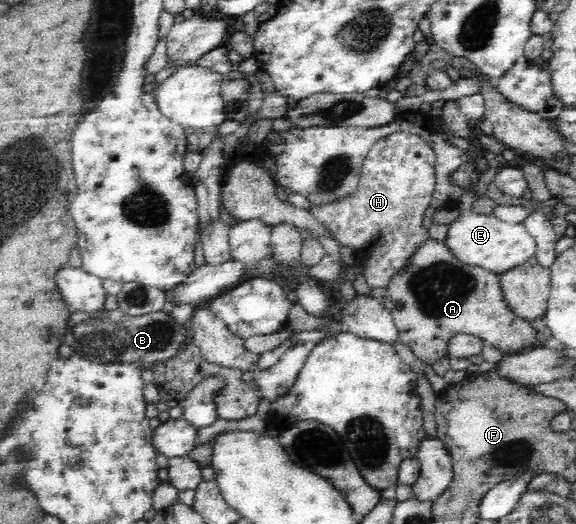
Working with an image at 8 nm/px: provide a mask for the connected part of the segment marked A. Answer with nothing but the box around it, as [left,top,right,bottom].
[382,238,538,365]

